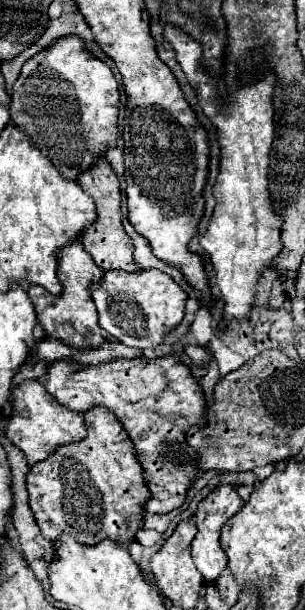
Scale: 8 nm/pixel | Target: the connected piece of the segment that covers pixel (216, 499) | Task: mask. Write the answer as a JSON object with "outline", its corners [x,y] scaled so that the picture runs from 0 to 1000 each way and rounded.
{"outline":[[[721,795],[708,798],[656,828],[649,828],[649,838],[636,844],[636,854],[643,854],[643,864],[649,864],[649,874],[630,887],[630,916],[643,923],[643,933],[656,936],[669,956],[708,956],[708,946],[721,946],[721,939],[741,933],[741,923],[748,916],[734,913],[728,900],[721,900],[721,867],[734,864],[734,857],[787,838],[793,831],[793,818],[787,811],[774,808],[774,798],[761,795]]]}

